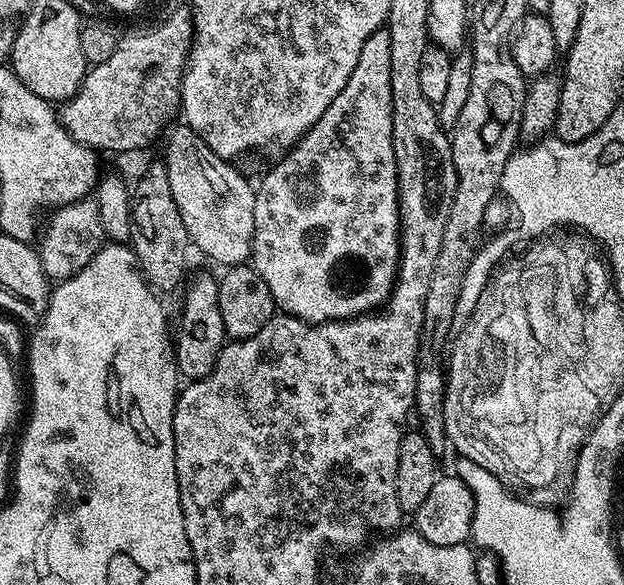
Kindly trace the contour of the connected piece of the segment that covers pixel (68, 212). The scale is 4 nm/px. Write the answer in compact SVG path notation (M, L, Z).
M88 197L64 207L56 207L46 216L37 250L41 269L45 269L48 280L62 281L81 273L81 269L85 269L85 265L89 265L89 261L93 261L93 257L104 246L101 213L98 212L98 205L94 198Z

